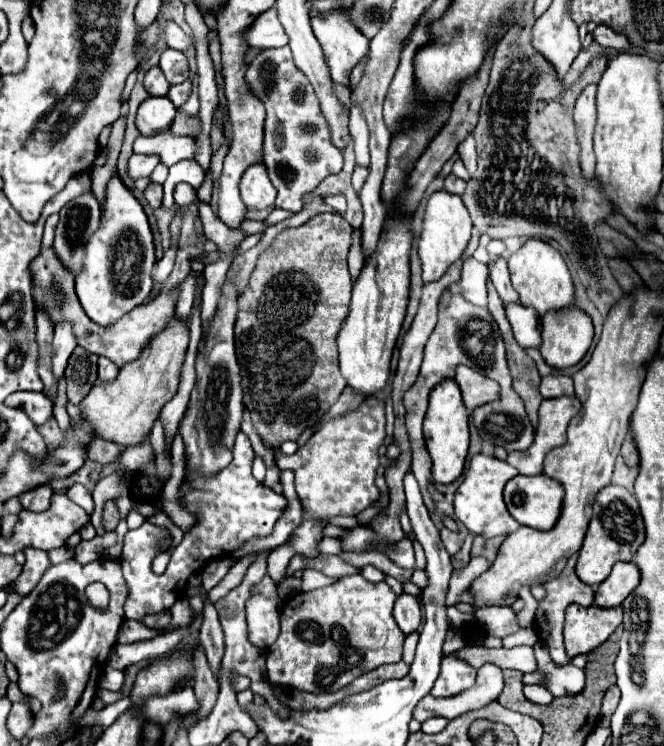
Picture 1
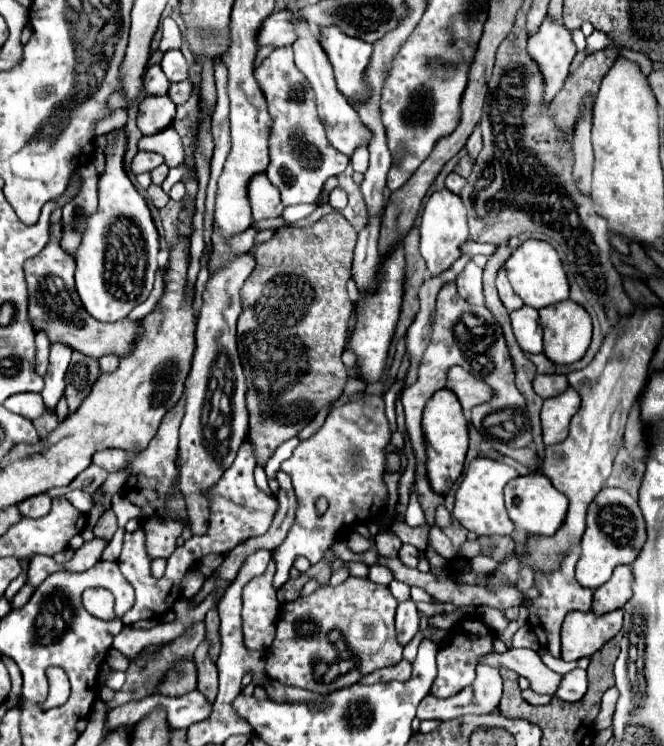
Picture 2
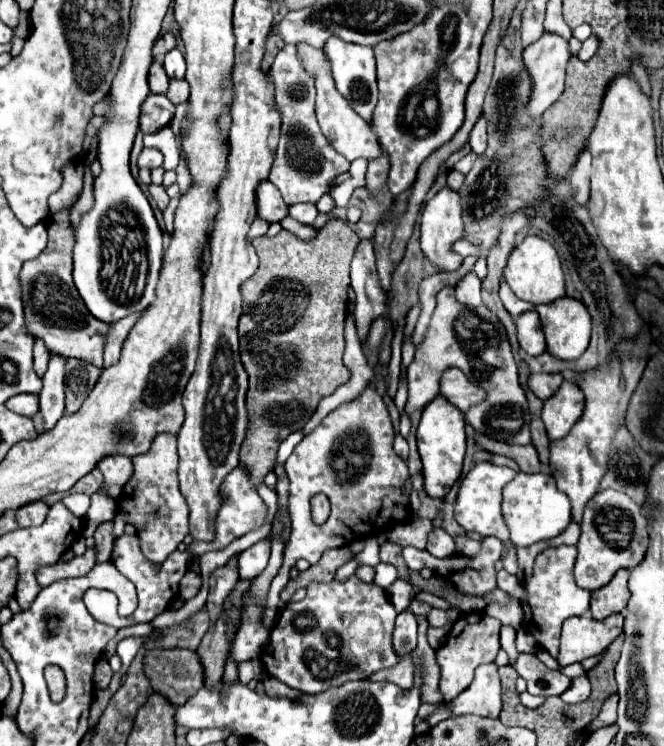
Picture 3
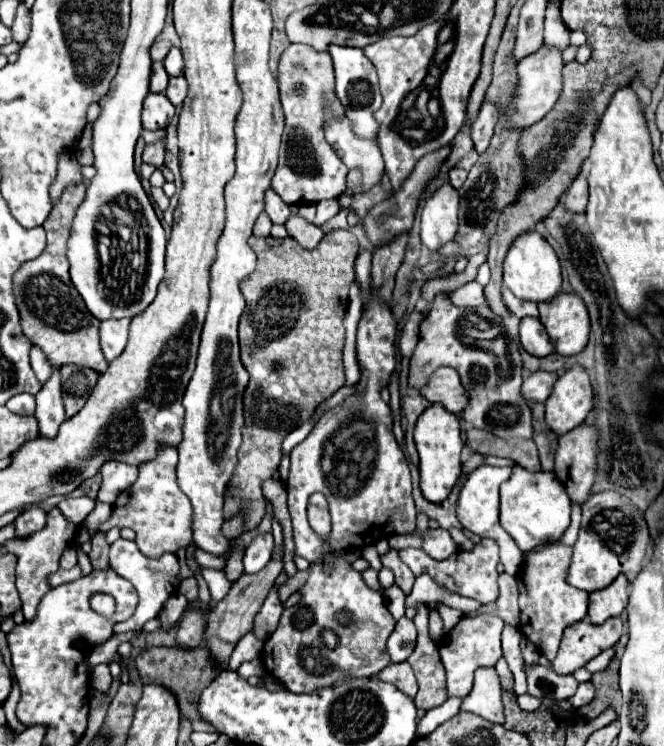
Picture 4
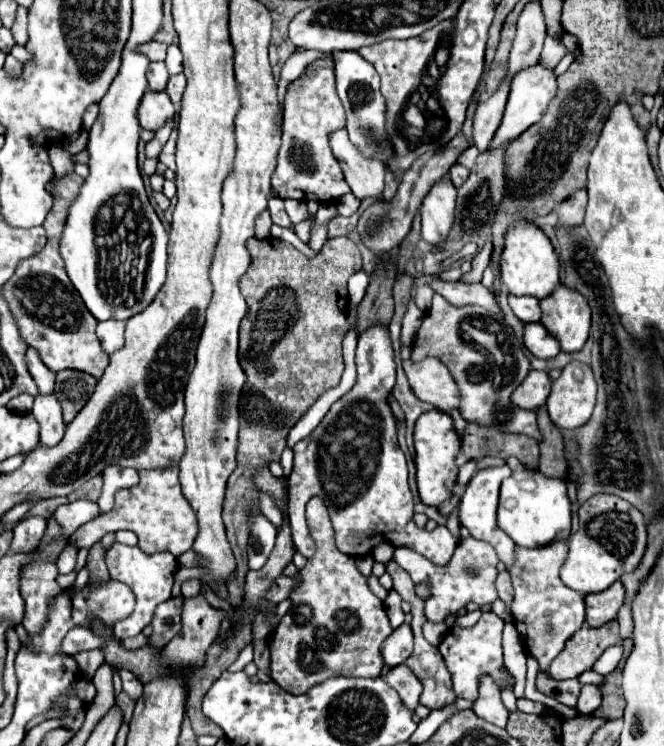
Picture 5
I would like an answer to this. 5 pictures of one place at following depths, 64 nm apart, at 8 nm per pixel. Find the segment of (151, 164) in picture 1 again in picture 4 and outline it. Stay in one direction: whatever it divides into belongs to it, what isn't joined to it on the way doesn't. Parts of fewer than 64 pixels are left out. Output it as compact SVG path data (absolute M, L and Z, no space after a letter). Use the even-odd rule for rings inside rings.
M162 142L146 146L146 148L144 148L144 154L142 154L142 162L152 164L154 168L164 166L164 146L162 146Z

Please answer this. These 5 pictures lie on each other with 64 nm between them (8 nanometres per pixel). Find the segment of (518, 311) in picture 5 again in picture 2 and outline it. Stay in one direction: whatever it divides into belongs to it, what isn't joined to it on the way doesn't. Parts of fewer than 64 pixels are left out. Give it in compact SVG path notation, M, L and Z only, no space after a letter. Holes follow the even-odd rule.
M504 266L500 268L500 274L496 274L496 288L498 288L500 300L502 300L502 304L508 308L508 312L524 306L524 304L520 302L520 298L516 298L514 290L512 290L512 286L510 286L510 282L508 282L508 274L506 274L506 268L504 268Z

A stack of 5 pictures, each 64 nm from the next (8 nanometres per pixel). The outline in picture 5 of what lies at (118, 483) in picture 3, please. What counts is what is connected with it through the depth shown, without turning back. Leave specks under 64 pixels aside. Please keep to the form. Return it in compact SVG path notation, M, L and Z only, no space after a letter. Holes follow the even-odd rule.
M108 466L102 474L104 474L104 486L102 486L102 494L98 498L98 506L100 506L100 512L108 512L108 510L112 510L116 490L132 488L138 482L138 472L132 468Z

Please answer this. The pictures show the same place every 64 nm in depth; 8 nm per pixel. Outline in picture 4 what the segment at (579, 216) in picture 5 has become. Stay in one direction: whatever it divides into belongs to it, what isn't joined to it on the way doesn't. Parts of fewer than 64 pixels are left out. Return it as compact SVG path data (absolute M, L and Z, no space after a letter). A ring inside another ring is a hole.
M584 160L580 174L574 178L572 186L564 194L564 202L570 212L584 212L586 202L588 202L588 170L590 170L590 160Z

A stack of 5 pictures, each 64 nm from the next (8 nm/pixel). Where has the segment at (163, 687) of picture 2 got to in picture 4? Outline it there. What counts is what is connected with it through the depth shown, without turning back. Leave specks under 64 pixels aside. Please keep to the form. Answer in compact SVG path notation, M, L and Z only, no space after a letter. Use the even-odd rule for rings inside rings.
M150 648L144 650L138 658L136 658L136 668L140 672L140 678L144 684L158 684L164 686L166 690L170 690L180 706L182 716L186 716L192 722L192 730L214 730L210 724L200 722L198 712L196 712L196 702L200 692L218 676L216 666L208 654L208 650L204 648L194 648L192 652L188 652L188 648Z

